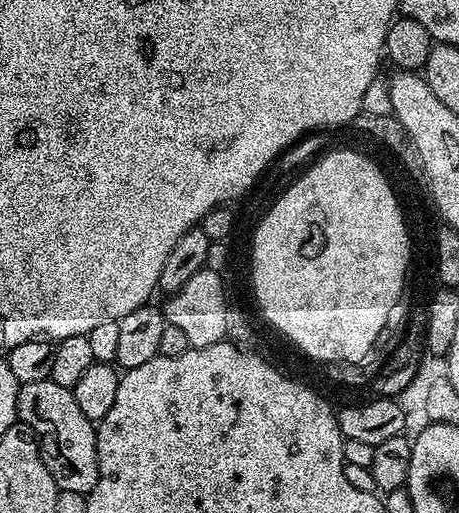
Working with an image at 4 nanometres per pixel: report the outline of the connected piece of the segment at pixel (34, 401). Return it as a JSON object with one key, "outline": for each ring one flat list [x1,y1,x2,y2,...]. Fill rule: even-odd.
{"outline":[[49,379,41,383,20,385,18,420,35,432,39,443,39,453,43,456,43,462,49,475,55,480,56,489,89,495,93,491,93,487,97,487,99,478,99,456,95,446,97,429,92,421,82,413,81,407,77,407,77,399,72,390,57,387,57,383,53,383]]}

